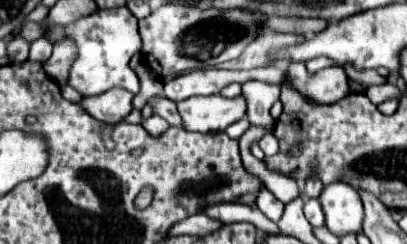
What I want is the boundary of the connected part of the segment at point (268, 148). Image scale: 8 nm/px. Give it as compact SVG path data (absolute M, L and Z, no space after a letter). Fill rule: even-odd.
M265 134L261 140L259 140L259 146L261 150L265 152L265 156L273 156L279 152L279 144L277 144L277 138L273 134Z

